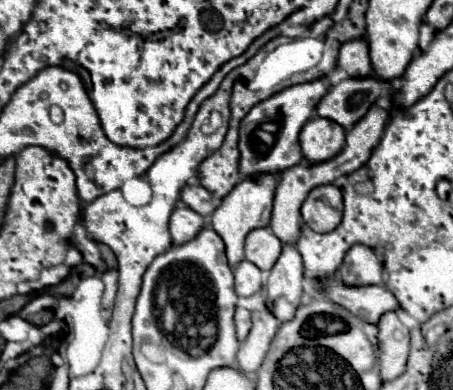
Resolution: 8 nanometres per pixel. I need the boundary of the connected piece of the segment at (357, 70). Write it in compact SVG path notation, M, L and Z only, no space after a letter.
M364 38L348 40L340 46L338 54L338 66L348 72L352 78L370 76L372 62L368 60L368 42Z

